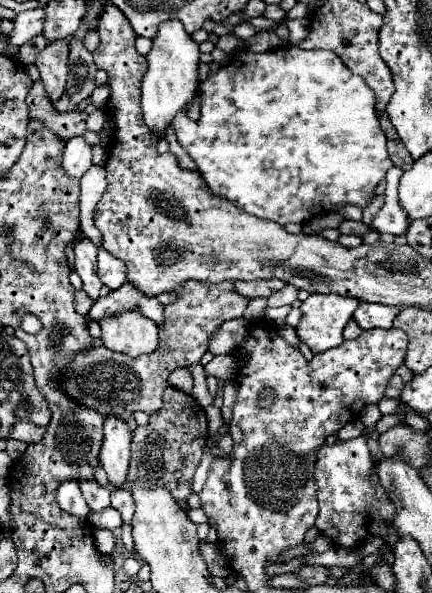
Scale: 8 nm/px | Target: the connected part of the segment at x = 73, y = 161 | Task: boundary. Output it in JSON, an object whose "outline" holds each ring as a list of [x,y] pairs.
{"outline":[[[75,136],[67,142],[63,152],[63,170],[69,178],[81,180],[81,176],[91,168],[91,146],[83,136]]]}

